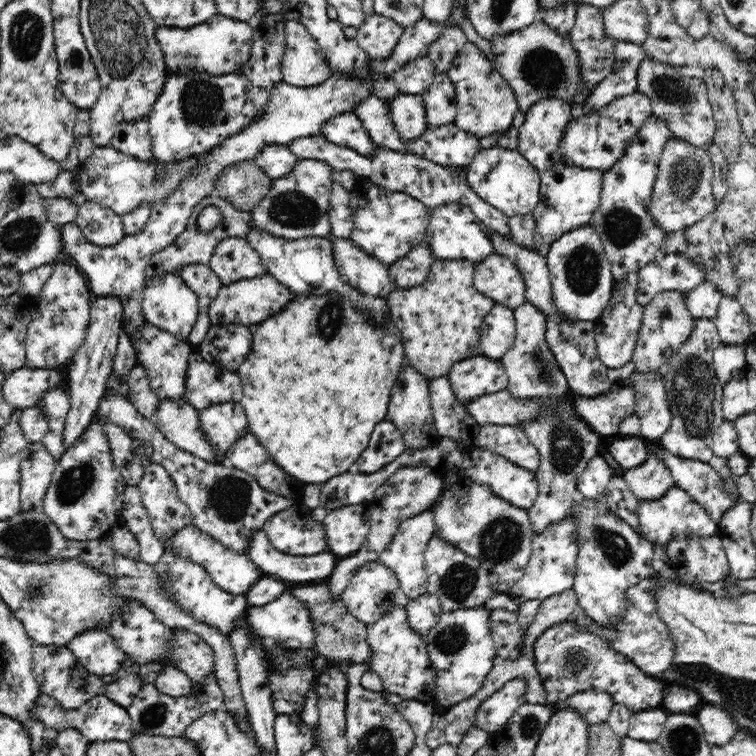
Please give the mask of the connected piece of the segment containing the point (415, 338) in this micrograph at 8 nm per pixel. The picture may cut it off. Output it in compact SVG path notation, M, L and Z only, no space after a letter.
M436 259L422 284L393 290L387 296L390 317L400 331L406 364L428 379L447 376L452 365L480 355L482 321L495 302L474 287L475 263Z

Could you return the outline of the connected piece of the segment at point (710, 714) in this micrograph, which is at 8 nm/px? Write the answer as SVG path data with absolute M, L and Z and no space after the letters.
M703 703L695 715L704 730L708 744L722 746L740 731L739 725L725 710L712 704Z

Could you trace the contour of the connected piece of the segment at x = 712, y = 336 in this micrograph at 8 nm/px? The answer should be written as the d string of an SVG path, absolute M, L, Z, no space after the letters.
M695 319L688 340L672 354L666 364L659 368L658 371L662 374L665 384L672 420L668 430L657 442L662 448L680 458L710 464L724 481L726 493L740 500L727 460L716 456L713 451L713 435L722 415L720 406L723 385L716 378L713 365L714 351L720 345L721 340L714 320Z

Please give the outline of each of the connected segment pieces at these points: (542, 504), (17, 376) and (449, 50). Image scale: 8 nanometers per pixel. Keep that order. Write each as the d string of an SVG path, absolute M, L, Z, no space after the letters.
M526 302L514 309L514 319L515 341L500 361L508 375L507 389L516 399L542 399L540 416L519 425L532 444L535 444L541 459L540 467L534 472L539 493L534 504L527 508L533 531L540 534L546 530L548 524L564 519L576 500L582 500L577 489L577 480L590 460L598 454L603 437L573 411L571 402L574 393L544 338L549 325L546 317L536 311L534 304Z
M26 366L11 371L2 384L2 394L14 409L34 406L52 388L65 387L66 379L56 369L31 369Z
M458 24L446 28L442 36L428 46L427 56L432 59L436 73L446 73L467 42L466 35Z

